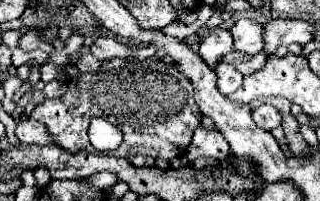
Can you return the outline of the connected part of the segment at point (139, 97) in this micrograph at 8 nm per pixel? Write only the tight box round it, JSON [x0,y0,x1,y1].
[30,57,202,161]

